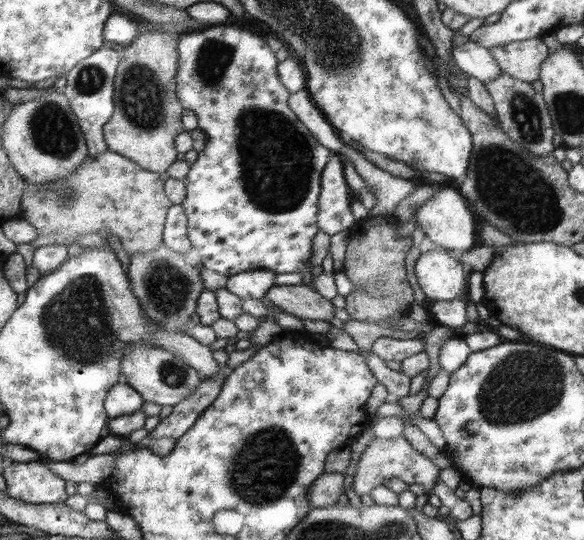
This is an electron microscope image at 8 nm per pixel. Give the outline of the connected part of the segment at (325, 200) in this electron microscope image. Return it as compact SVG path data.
M331 153L320 176L321 193L317 196L316 228L327 235L349 230L354 223L350 204L354 196L344 179L340 155Z

